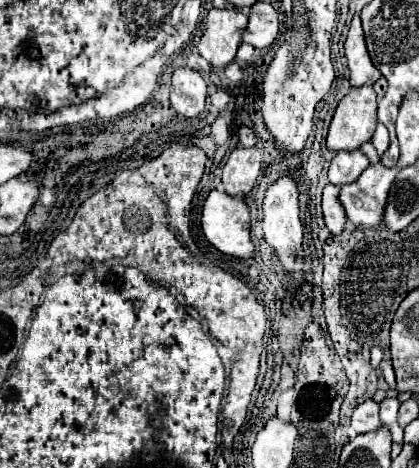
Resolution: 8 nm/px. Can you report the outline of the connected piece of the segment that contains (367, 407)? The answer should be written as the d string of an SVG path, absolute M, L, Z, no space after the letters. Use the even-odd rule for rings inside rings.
M366 399L360 403L354 413L352 413L352 427L356 433L368 433L376 431L380 427L380 417L378 417L378 403L374 399Z

